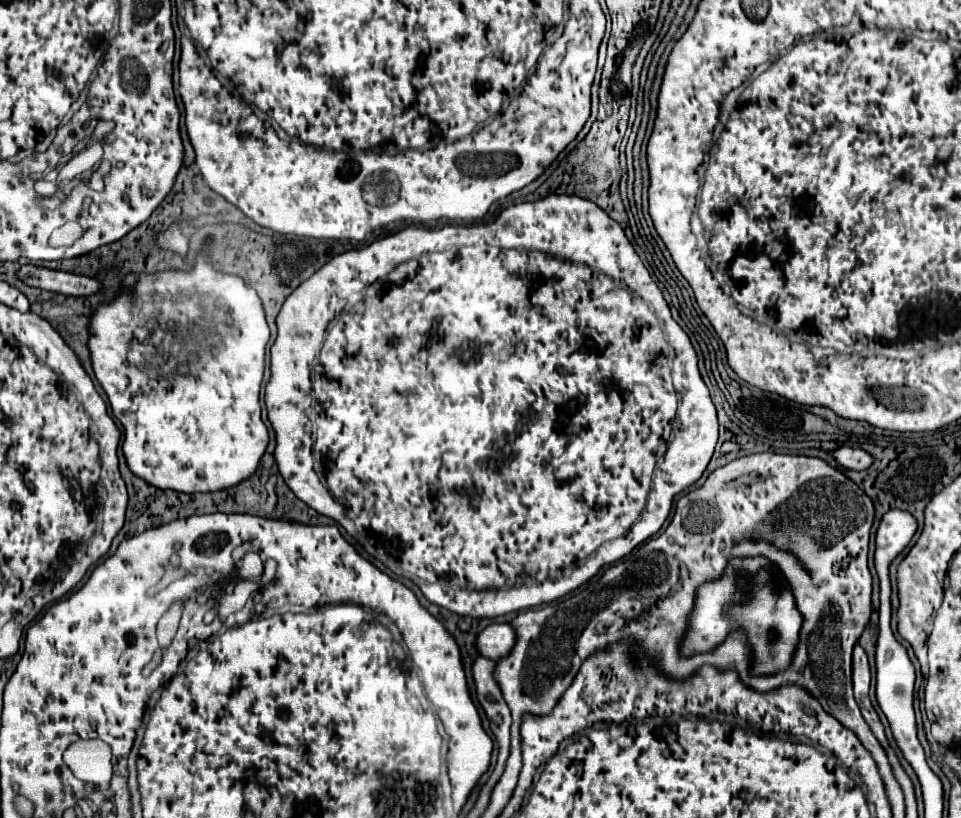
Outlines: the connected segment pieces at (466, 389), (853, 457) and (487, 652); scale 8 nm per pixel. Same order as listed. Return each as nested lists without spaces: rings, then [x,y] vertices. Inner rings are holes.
[[[552,194],[545,199],[539,199],[539,201],[511,205],[499,215],[501,215],[501,237],[489,235],[491,223],[477,223],[460,227],[446,224],[435,229],[424,225],[419,225],[419,227],[418,225],[409,225],[398,230],[397,233],[393,233],[393,235],[374,241],[371,245],[335,255],[317,273],[313,273],[303,285],[299,285],[283,303],[283,307],[277,315],[279,333],[277,333],[275,343],[271,345],[271,381],[269,381],[267,391],[265,391],[267,417],[271,421],[271,427],[275,429],[275,435],[277,435],[275,461],[279,465],[279,471],[281,471],[285,483],[289,485],[289,489],[303,503],[313,507],[317,513],[335,519],[353,539],[357,539],[359,545],[365,547],[365,551],[371,557],[381,561],[393,573],[397,573],[397,575],[409,573],[405,577],[411,577],[411,580],[421,587],[423,595],[431,603],[437,603],[439,607],[445,607],[457,615],[469,615],[469,617],[499,617],[499,615],[507,615],[507,613],[515,613],[515,611],[525,611],[525,609],[531,609],[531,607],[537,607],[543,603],[551,603],[551,601],[571,593],[579,585],[587,583],[601,569],[615,564],[617,559],[631,553],[639,543],[653,537],[661,529],[661,525],[665,523],[665,519],[671,511],[673,497],[679,495],[681,491],[685,491],[689,485],[693,485],[703,475],[703,471],[707,469],[707,463],[713,455],[713,449],[717,445],[717,435],[719,435],[717,411],[715,411],[715,405],[711,401],[709,389],[699,375],[697,355],[695,355],[695,349],[691,345],[690,338],[679,327],[678,323],[673,321],[669,305],[665,303],[661,289],[657,287],[657,283],[653,283],[649,271],[645,269],[645,265],[641,263],[633,245],[625,237],[625,231],[621,229],[621,225],[617,221],[613,221],[595,203],[573,194]],[[669,344],[675,349],[673,369],[669,367],[669,359],[671,359]]]
[[[841,447],[835,451],[835,459],[839,461],[839,465],[843,465],[845,469],[855,469],[855,471],[863,471],[869,469],[873,465],[873,457],[857,447]]]
[[[509,623],[489,625],[477,639],[477,649],[483,657],[499,661],[507,657],[517,641],[517,633]]]

